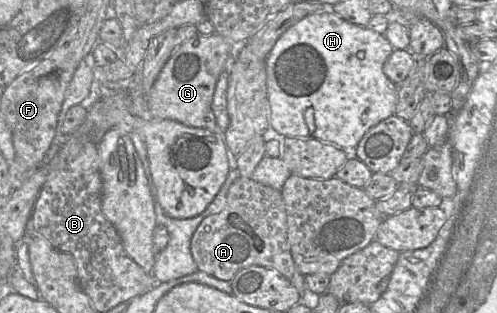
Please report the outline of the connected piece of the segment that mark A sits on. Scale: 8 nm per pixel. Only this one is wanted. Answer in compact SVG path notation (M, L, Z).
M237 178L228 189L224 209L200 223L192 236L191 254L199 271L219 280L231 282L240 270L256 265L278 271L301 296L306 289L305 276L297 270L287 240L287 216L282 193L251 178Z

